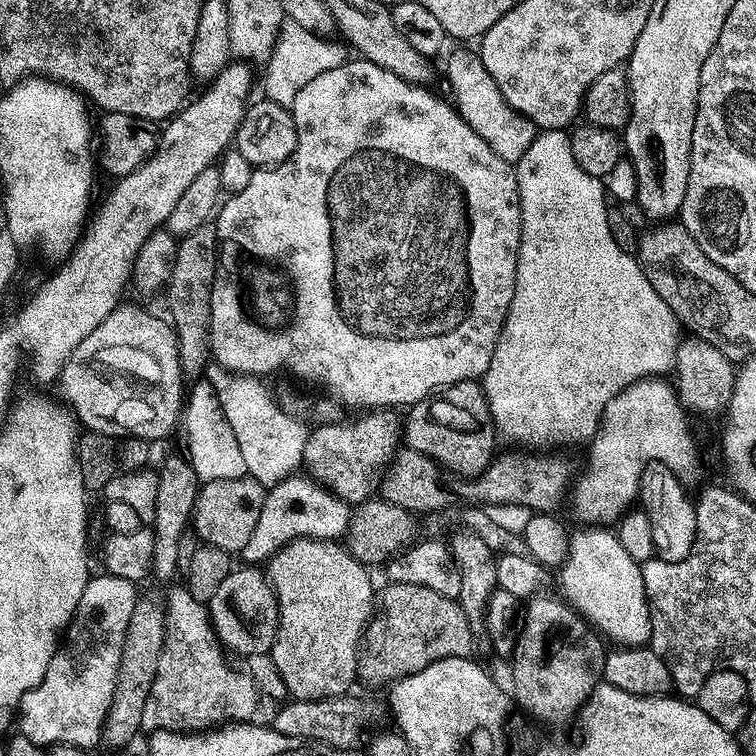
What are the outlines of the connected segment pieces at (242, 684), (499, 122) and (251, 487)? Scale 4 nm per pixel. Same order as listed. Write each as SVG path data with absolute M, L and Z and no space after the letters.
M180 586L166 596L166 638L162 658L158 662L158 674L154 686L150 686L150 698L146 698L146 710L142 710L141 729L148 734L161 732L181 732L200 734L217 726L228 726L233 722L248 722L253 719L260 704L260 692L256 680L248 672L228 668L229 657L212 629L212 618L205 604L198 602L188 593L187 587Z
M456 46L456 49L447 53L446 76L454 96L453 105L463 121L490 146L494 154L514 166L530 148L538 130L528 119L513 111L502 98L501 91L486 66L482 65L479 53L468 48L471 47Z
M247 474L242 478L203 481L190 521L198 540L229 554L243 553L246 542L250 542L250 534L254 534L254 526L258 526L265 491L264 486Z

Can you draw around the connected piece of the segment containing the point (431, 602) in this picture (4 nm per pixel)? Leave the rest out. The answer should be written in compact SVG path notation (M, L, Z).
M391 584L385 587L384 597L379 597L378 611L373 615L369 625L364 630L358 676L368 684L391 685L393 680L407 676L409 672L417 672L442 658L462 658L473 655L472 647L476 640L472 637L472 624L459 599L451 600L434 590L426 590L424 586L410 586L409 584Z

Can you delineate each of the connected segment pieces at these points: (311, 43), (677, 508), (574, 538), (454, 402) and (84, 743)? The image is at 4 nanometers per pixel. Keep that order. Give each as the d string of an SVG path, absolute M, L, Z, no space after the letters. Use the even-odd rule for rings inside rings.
M285 19L280 27L280 33L277 34L277 42L270 54L267 63L263 65L264 70L264 92L267 99L275 104L290 106L294 98L298 98L298 90L306 86L306 82L311 82L313 78L318 78L318 74L326 74L326 70L334 70L334 66L342 66L346 59L346 53L336 44L330 44L331 41L324 39L316 34L310 34L310 30L302 30L298 22Z
M662 463L648 464L642 470L638 504L649 516L655 555L666 562L678 562L686 558L696 547L696 505L693 497L688 497L686 489L680 485L681 477Z
M580 526L577 532L573 531L568 538L568 556L558 569L560 588L563 599L575 611L579 612L597 633L603 634L609 641L623 642L628 646L644 646L652 639L652 623L646 590L642 582L641 561L635 560L622 546L617 533L604 526Z
M463 380L450 384L411 405L407 412L408 417L405 415L402 420L403 443L426 454L449 473L457 472L460 478L479 476L497 455L498 433L483 383Z
M93 575L82 602L78 602L72 622L38 686L24 697L18 709L19 735L41 746L69 744L89 750L101 743L104 723L114 702L122 652L130 616L138 599L137 585L126 578Z

